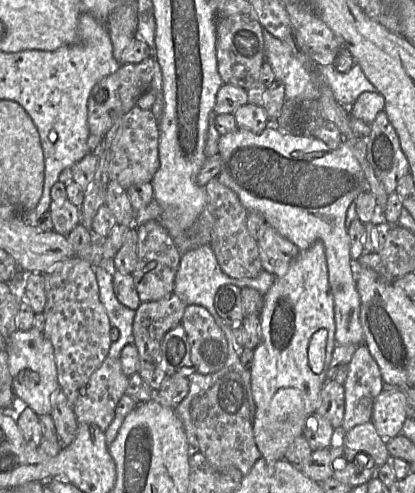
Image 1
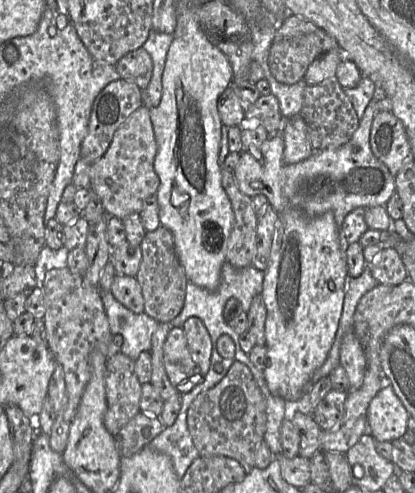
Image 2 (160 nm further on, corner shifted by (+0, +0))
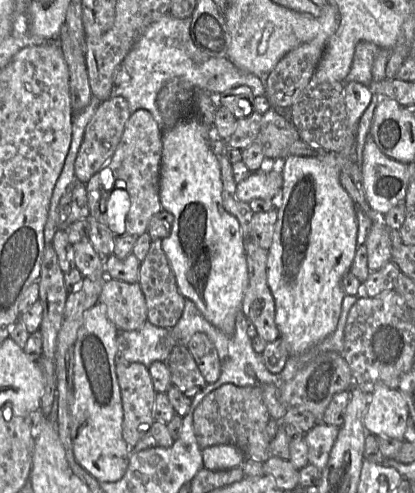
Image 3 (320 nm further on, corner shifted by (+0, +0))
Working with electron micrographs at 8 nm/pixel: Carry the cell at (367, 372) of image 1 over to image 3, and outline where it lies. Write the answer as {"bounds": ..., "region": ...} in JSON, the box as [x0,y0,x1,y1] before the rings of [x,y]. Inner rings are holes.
{"bounds":[306,423,340,471],"region":[[[318,423],[306,433],[309,464],[322,471],[324,470],[337,440],[339,430],[340,428],[336,426]]]}

